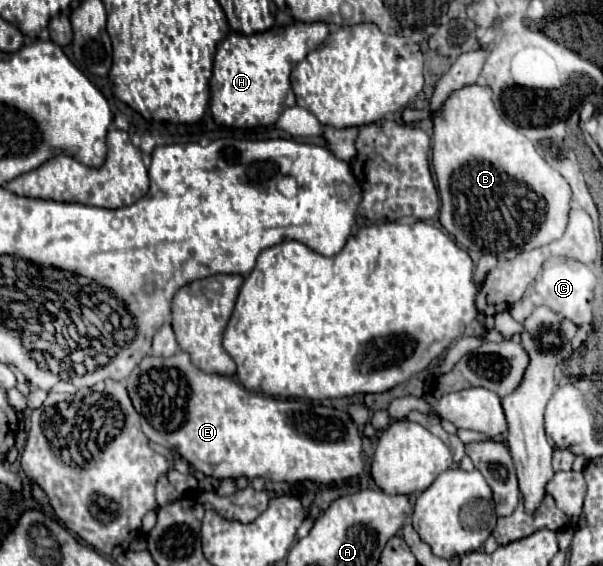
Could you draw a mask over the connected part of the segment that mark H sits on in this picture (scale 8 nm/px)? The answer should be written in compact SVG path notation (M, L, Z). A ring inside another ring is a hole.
M293 22L285 26L273 26L259 34L237 34L231 32L219 46L213 60L213 76L211 76L211 112L217 124L233 126L233 128L255 128L255 126L271 126L277 122L279 114L285 108L295 106L295 94L291 90L291 68L301 62L313 48L321 46L329 34L329 26L325 22Z

